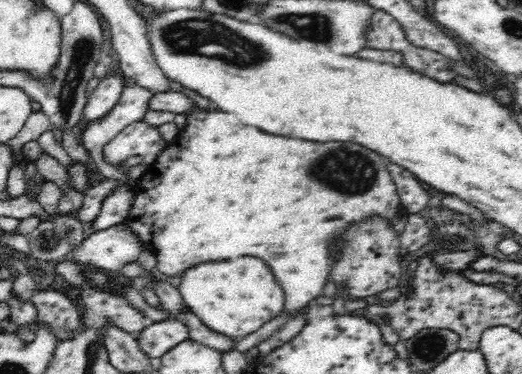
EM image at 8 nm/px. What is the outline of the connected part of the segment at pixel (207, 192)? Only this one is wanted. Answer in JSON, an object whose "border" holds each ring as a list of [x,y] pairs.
{"border":[[[197,110],[186,114],[186,126],[179,131],[174,140],[164,148],[158,160],[153,165],[148,165],[146,174],[142,176],[142,182],[138,182],[138,187],[132,187],[137,191],[132,212],[126,218],[126,225],[134,229],[134,233],[140,235],[141,240],[147,244],[147,249],[153,250],[157,257],[157,269],[168,277],[181,277],[188,266],[194,266],[196,262],[204,260],[222,260],[222,258],[248,258],[248,268],[254,268],[254,258],[264,258],[268,266],[272,266],[276,280],[280,282],[286,302],[284,302],[284,313],[288,318],[281,327],[278,327],[269,337],[266,337],[258,345],[260,354],[274,350],[288,342],[293,336],[296,336],[306,325],[306,308],[312,307],[312,302],[324,294],[326,284],[330,282],[332,270],[341,261],[340,248],[336,246],[336,238],[340,238],[354,222],[364,222],[366,218],[378,216],[389,222],[389,225],[401,228],[403,221],[409,215],[407,207],[402,202],[399,190],[394,186],[386,166],[384,158],[376,152],[372,152],[366,146],[354,144],[354,142],[312,142],[312,140],[298,140],[298,138],[284,138],[284,136],[274,136],[268,134],[256,126],[248,126],[240,122],[234,114],[226,112],[208,112],[208,110]]]}

